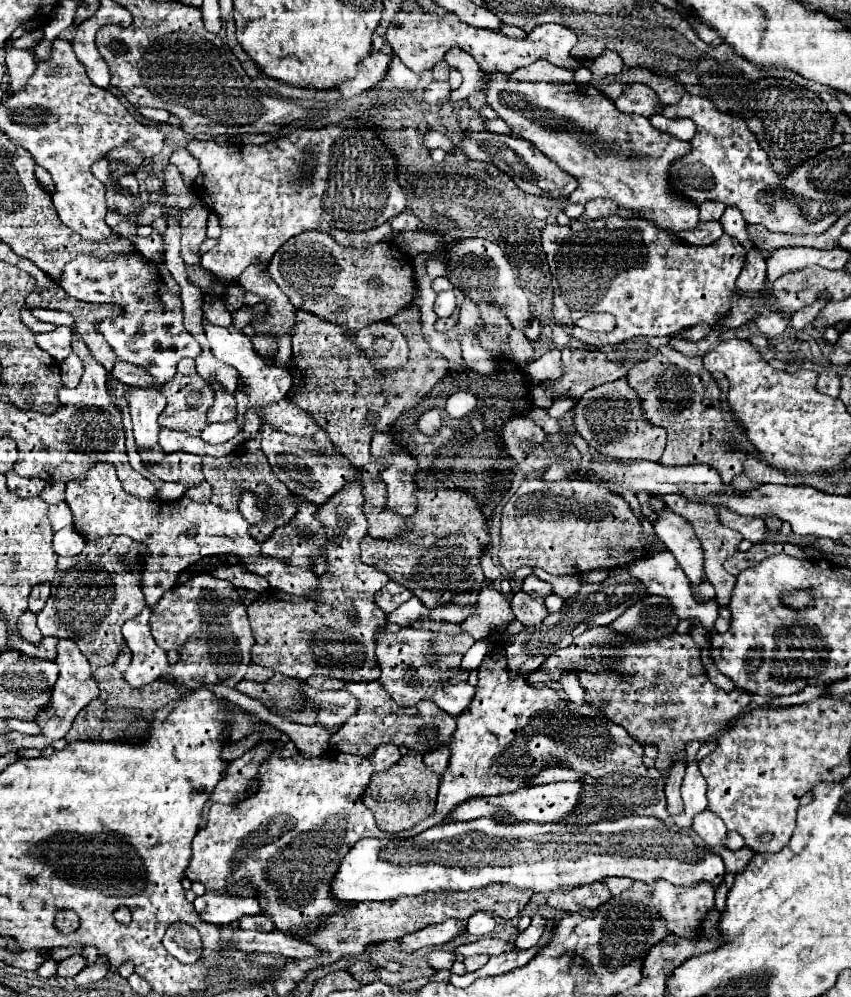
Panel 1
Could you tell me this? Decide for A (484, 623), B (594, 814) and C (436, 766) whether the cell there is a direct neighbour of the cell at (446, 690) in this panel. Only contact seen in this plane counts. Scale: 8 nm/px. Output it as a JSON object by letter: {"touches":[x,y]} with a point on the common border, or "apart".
{"A":"apart","B":{"touches":[469,704]},"C":"apart"}

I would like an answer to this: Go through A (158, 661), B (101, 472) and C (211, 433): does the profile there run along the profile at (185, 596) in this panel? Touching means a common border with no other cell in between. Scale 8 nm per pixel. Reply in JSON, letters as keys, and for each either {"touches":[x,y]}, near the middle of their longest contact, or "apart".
{"A":{"touches":[152,635]},"B":{"touches":[162,595]},"C":"apart"}

